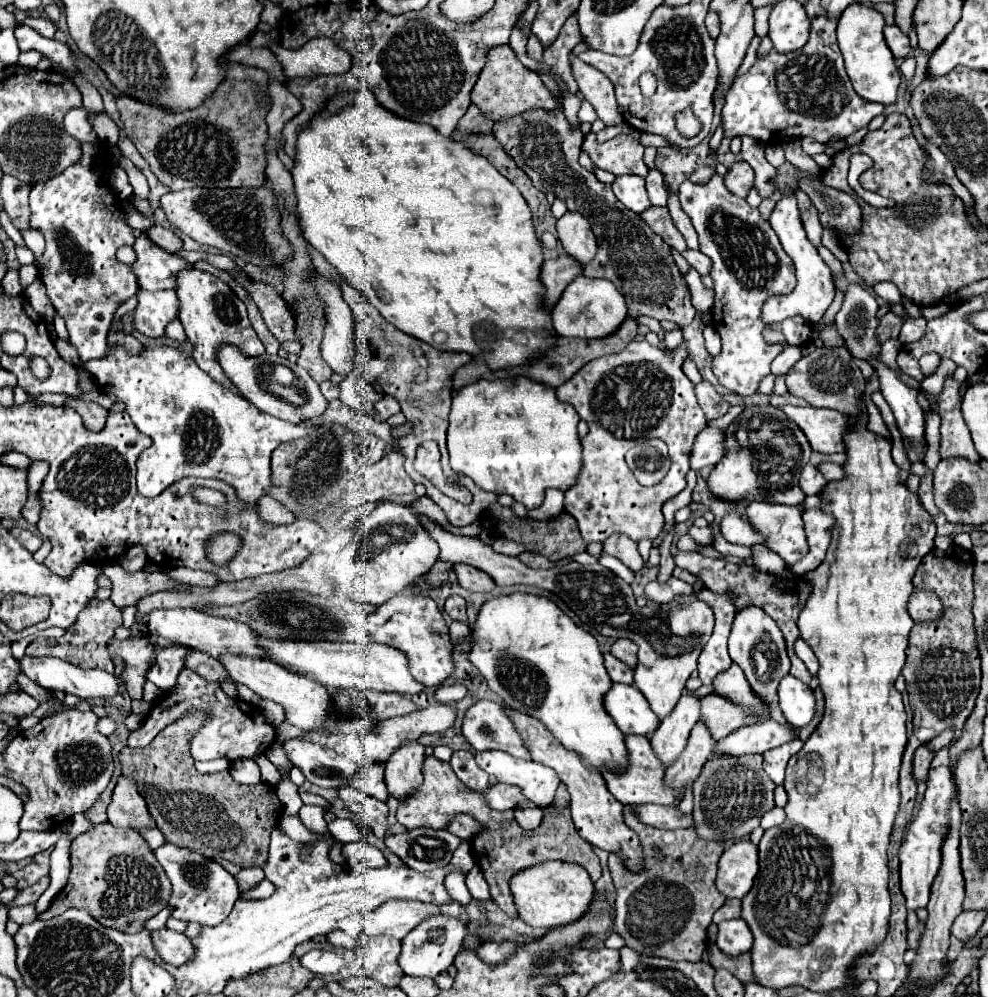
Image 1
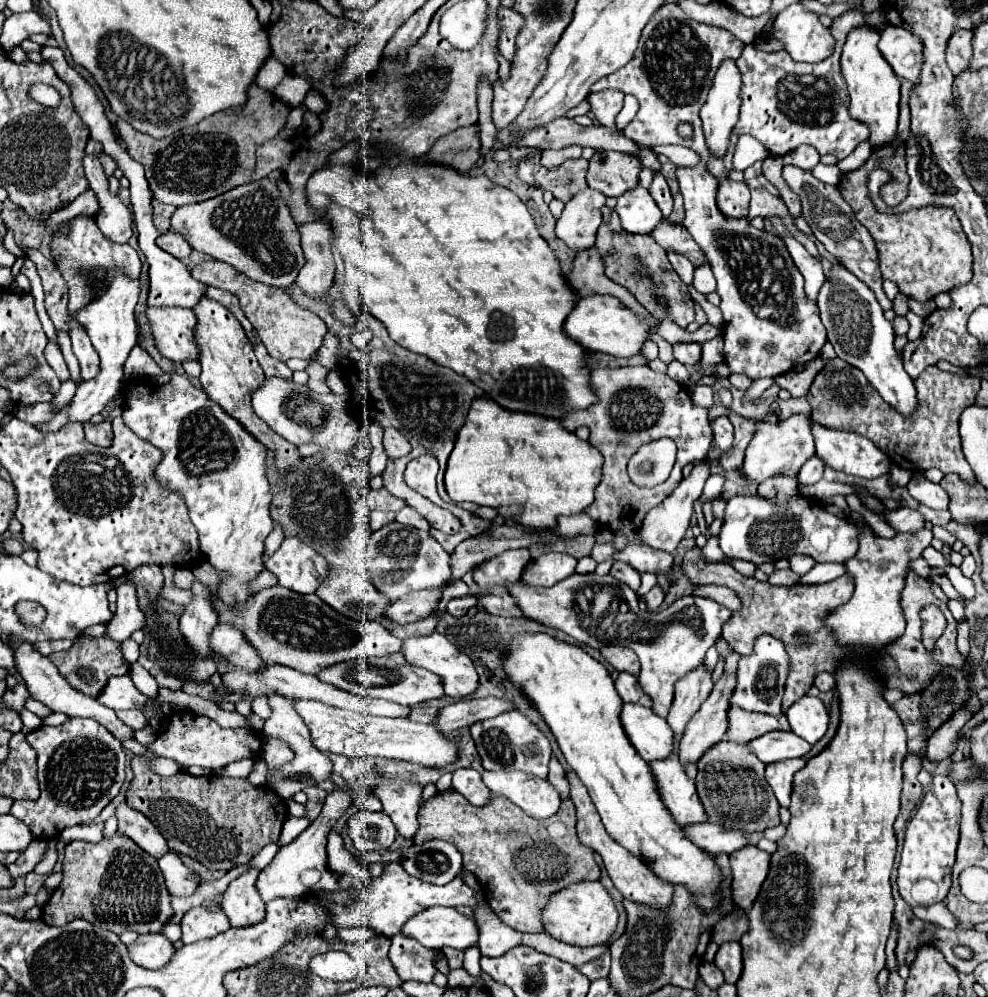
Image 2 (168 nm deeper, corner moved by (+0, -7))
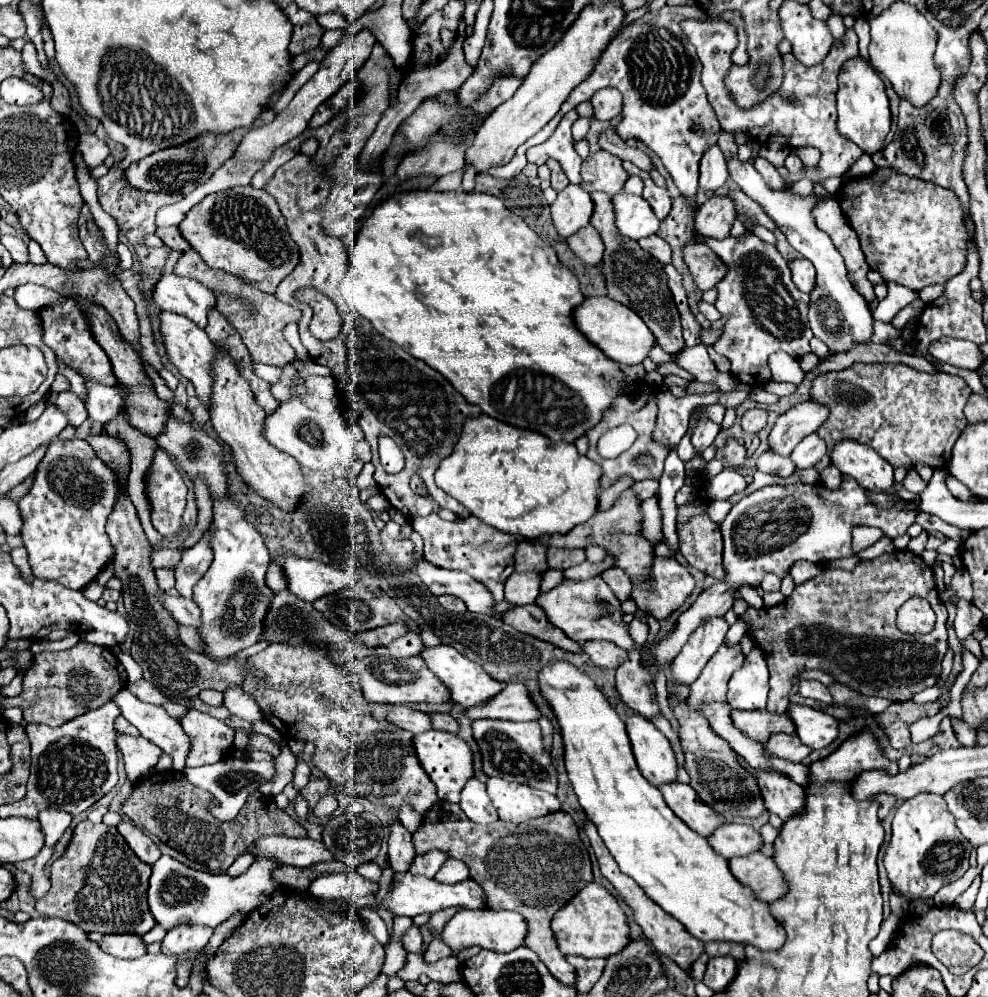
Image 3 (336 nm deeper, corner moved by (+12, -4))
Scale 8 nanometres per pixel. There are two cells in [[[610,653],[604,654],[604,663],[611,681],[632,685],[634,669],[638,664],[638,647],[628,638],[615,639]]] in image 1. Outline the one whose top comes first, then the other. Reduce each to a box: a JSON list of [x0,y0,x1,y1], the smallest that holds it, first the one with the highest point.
[[610,638,638,669],[604,654,634,685]]

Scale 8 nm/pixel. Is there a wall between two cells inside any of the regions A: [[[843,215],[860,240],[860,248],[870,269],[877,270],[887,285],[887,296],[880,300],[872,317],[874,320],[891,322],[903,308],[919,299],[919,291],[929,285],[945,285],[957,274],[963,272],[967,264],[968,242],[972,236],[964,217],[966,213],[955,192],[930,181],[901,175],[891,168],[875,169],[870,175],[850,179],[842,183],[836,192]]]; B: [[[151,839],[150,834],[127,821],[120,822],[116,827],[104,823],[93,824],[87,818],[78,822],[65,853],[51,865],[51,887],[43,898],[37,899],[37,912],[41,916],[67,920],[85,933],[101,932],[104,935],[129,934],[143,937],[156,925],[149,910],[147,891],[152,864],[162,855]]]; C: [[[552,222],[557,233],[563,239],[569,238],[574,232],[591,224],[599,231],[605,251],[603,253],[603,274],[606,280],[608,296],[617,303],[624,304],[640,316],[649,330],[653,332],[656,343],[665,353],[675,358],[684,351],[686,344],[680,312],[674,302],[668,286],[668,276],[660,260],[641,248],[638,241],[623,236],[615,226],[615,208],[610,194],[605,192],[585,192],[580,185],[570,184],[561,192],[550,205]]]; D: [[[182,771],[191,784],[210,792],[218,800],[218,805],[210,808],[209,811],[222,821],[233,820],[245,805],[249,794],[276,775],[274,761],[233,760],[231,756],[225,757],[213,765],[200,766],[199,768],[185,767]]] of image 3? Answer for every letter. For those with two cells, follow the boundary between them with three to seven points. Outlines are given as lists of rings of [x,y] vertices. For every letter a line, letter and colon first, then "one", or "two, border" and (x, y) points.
A: two, border (884, 281), (890, 280), (899, 283), (917, 293)
B: two, border (116, 827), (116, 830), (128, 847), (142, 861), (151, 865)
C: two, border (590, 193), (590, 200), (593, 204), (590, 223)
D: one

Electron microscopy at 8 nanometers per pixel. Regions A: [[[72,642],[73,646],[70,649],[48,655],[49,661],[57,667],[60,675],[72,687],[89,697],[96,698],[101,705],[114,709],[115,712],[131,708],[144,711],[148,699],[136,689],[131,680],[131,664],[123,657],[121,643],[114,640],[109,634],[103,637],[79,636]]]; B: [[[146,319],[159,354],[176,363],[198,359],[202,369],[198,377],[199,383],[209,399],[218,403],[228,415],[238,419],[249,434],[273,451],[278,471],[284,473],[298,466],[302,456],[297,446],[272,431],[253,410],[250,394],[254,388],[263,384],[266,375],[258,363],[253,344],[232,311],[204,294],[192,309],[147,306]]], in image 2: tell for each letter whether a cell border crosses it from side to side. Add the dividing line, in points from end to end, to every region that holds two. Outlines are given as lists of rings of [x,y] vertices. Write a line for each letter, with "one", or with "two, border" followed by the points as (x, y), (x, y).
A: two, border (129, 672), (113, 675), (97, 692), (96, 698)
B: two, border (192, 309), (195, 315), (192, 340), (196, 344), (198, 358)

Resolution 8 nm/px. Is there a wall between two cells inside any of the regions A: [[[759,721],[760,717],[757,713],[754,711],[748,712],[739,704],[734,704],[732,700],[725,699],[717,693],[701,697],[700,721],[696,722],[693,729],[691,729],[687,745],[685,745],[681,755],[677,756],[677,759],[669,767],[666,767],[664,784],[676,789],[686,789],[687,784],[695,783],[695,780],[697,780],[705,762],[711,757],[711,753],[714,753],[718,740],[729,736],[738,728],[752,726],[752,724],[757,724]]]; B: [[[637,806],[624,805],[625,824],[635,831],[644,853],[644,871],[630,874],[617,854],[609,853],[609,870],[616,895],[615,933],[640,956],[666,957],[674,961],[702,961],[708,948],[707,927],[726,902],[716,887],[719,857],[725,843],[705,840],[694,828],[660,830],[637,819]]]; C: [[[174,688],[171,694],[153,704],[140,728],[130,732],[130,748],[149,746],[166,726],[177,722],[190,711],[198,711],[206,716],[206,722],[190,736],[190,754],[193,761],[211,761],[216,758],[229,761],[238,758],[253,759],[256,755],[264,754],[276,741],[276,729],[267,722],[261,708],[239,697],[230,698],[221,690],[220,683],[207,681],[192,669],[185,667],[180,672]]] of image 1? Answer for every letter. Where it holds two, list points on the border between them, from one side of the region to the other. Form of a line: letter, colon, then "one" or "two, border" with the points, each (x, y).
A: two, border (700, 722), (705, 724), (705, 727), (716, 741)
B: one
C: one

